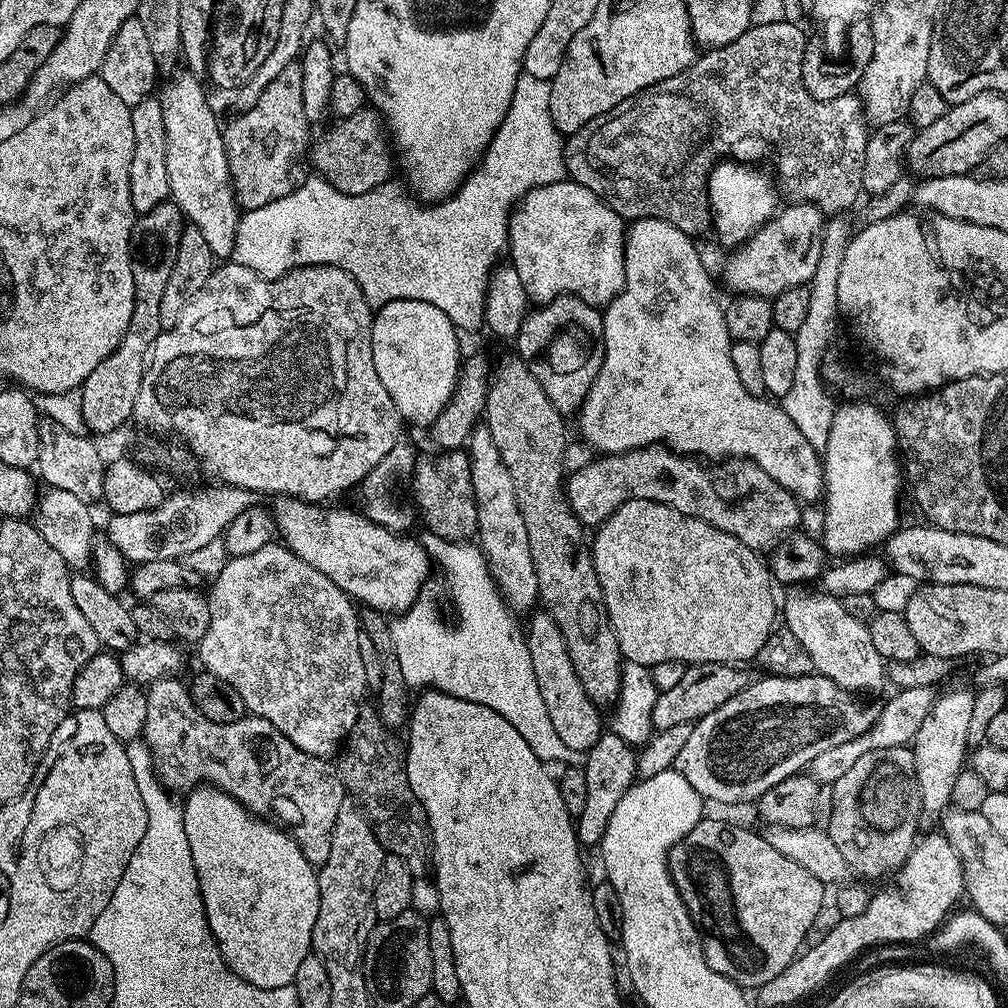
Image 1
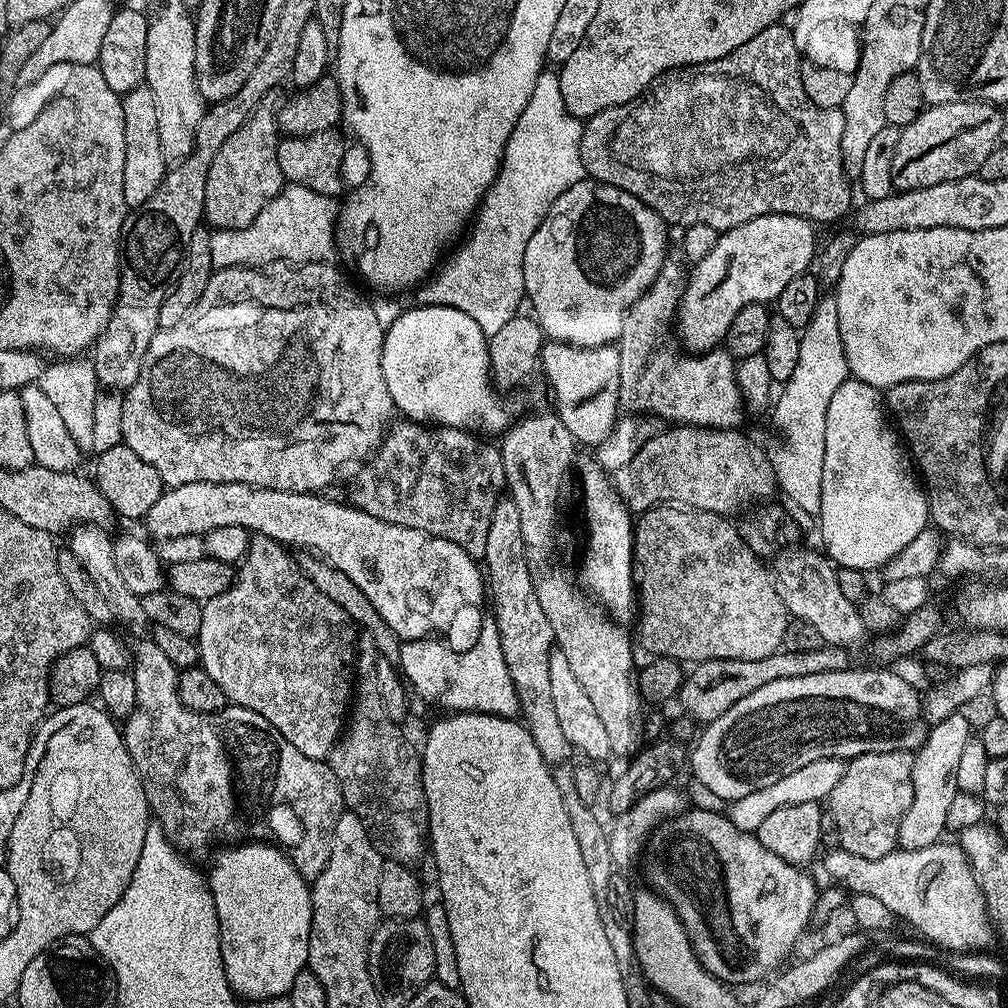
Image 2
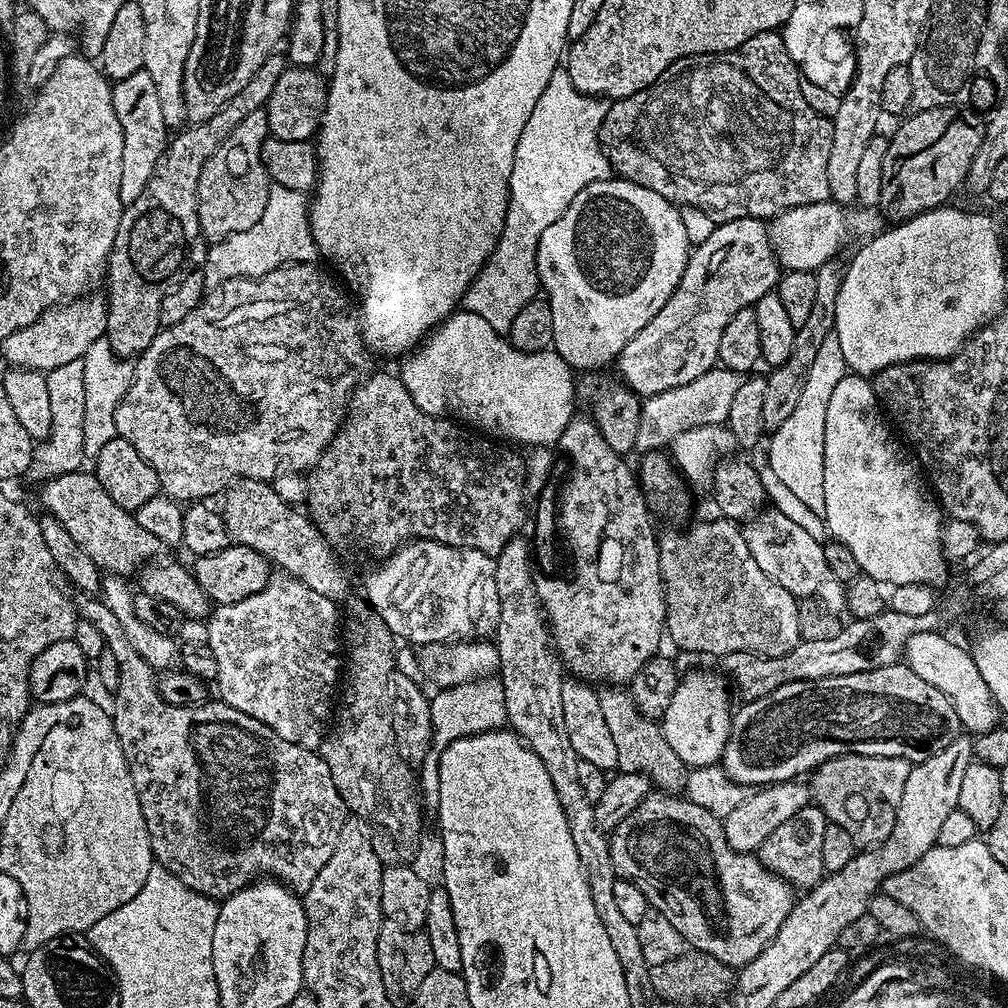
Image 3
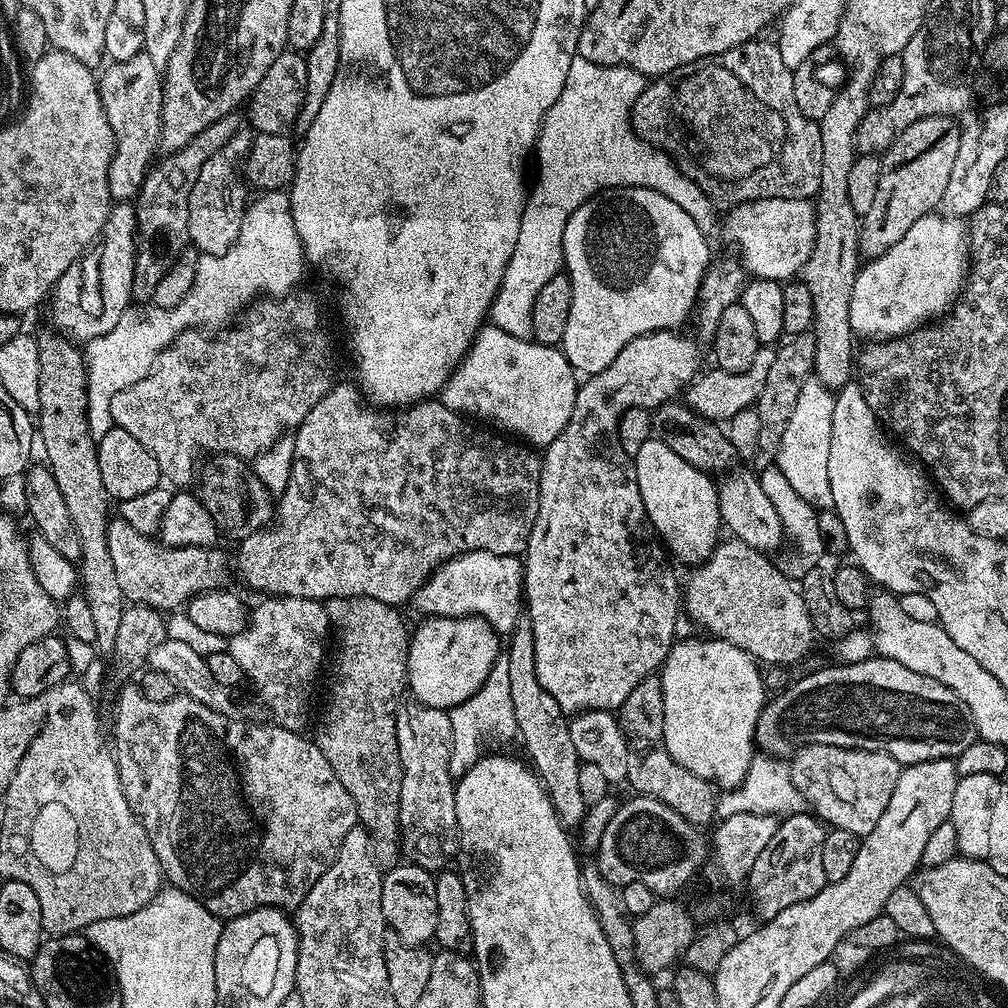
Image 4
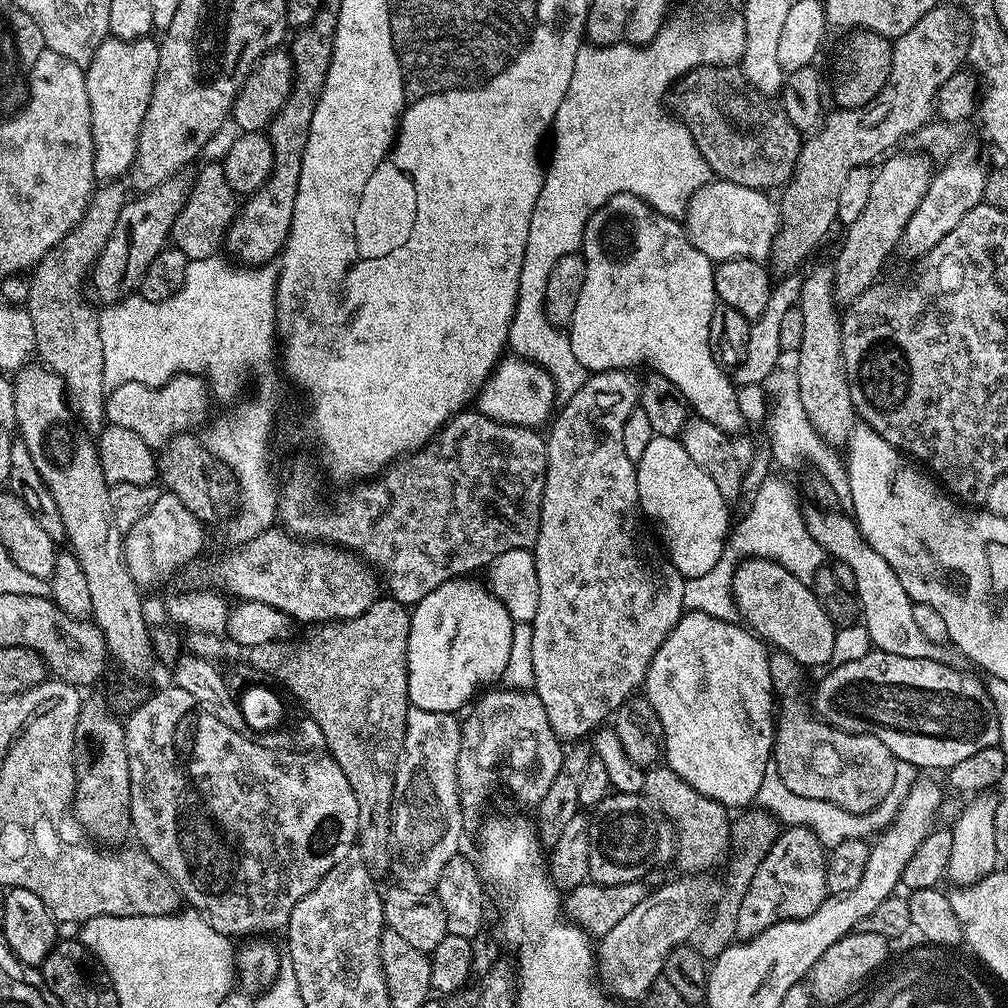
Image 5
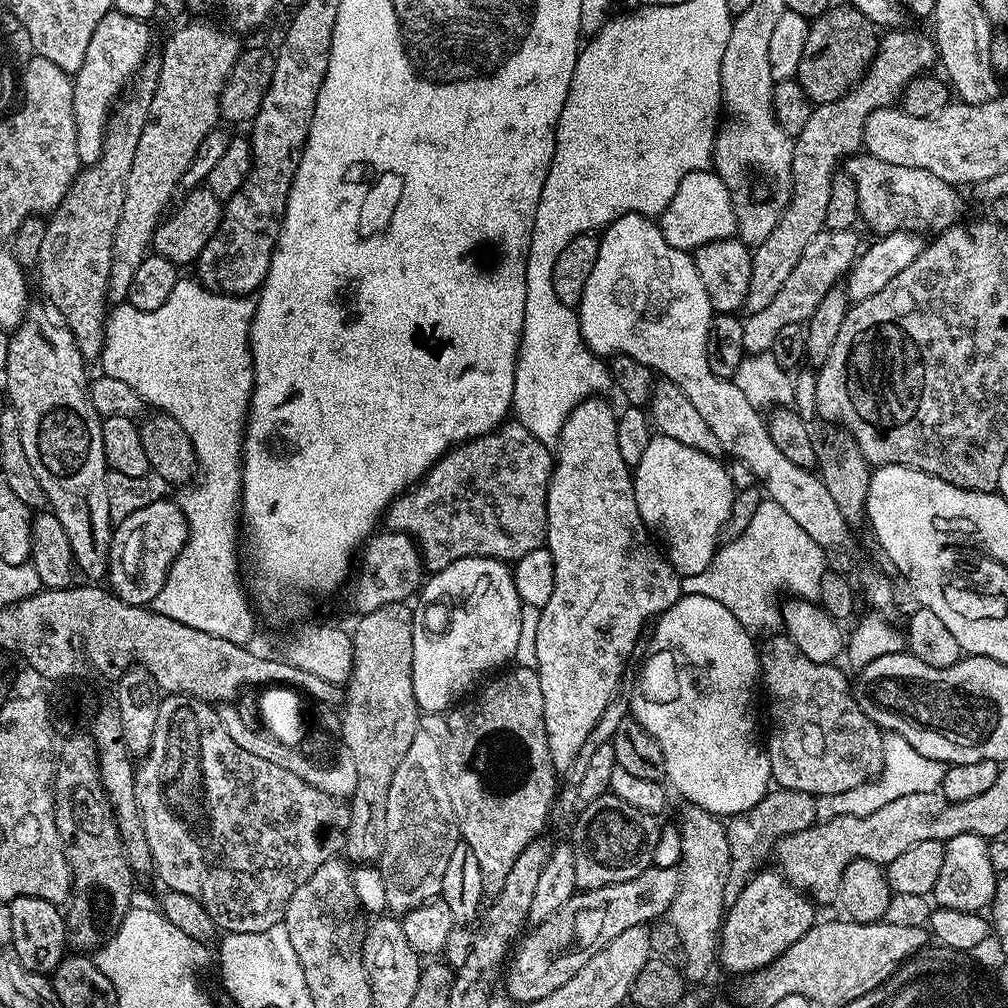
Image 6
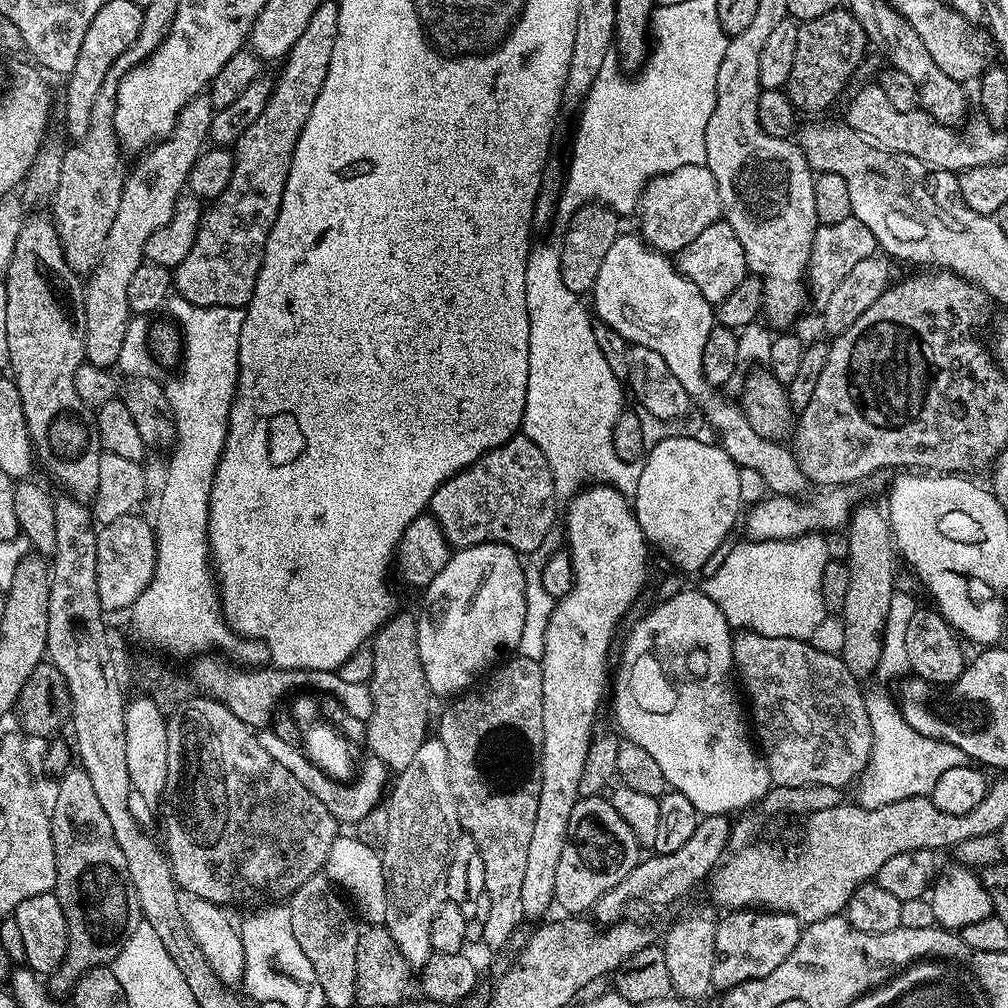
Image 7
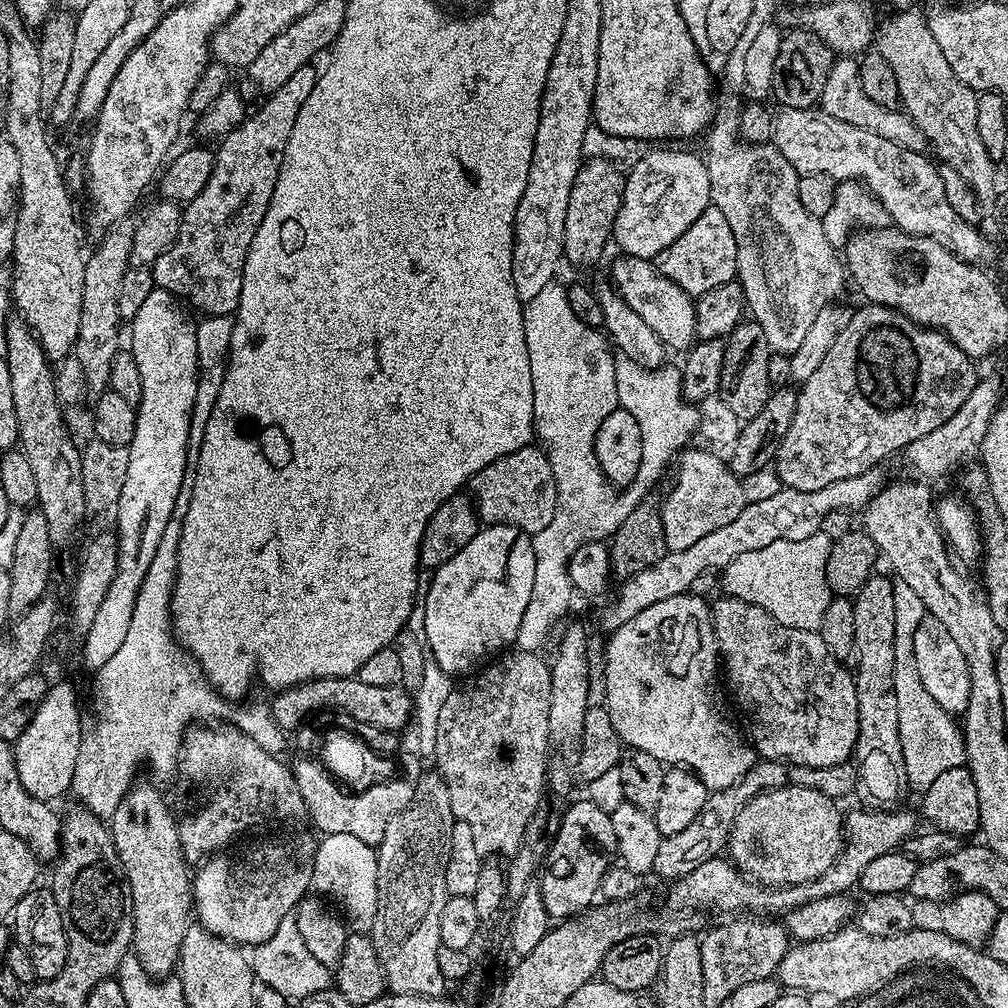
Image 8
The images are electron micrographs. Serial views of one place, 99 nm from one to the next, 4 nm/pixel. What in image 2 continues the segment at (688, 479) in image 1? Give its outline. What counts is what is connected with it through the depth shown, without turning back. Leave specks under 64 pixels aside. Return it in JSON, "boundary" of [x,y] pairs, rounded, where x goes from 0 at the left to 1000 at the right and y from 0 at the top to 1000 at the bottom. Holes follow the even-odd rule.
{"boundary":[[[663,423],[652,428],[633,446],[621,462],[609,468],[611,488],[619,495],[623,507],[634,510],[652,502],[678,502],[692,508],[707,508],[725,513],[734,500],[745,496],[758,498],[771,491],[770,471],[766,465],[765,451],[757,448],[738,427],[728,425],[692,425],[689,423]]]}

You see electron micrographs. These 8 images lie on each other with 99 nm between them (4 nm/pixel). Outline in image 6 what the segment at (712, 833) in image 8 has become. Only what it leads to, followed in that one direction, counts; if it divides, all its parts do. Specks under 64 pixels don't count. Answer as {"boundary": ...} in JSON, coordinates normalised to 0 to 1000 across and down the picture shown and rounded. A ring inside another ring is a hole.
{"boundary":[[[646,860],[621,875],[572,884],[560,899],[555,900],[536,918],[529,920],[525,929],[520,929],[515,934],[517,937],[512,944],[512,952],[504,960],[505,990],[513,992],[516,998],[523,998],[534,990],[542,990],[542,986],[546,986],[546,982],[554,982],[558,974],[565,974],[565,970],[569,970],[569,966],[573,966],[573,962],[577,962],[577,958],[581,958],[581,954],[585,954],[585,950],[589,950],[589,946],[593,946],[597,938],[605,938],[605,935],[609,935],[613,927],[634,917],[642,918],[644,915],[654,914],[660,907],[666,906],[669,887],[673,887],[674,878],[675,867],[671,861]]]}

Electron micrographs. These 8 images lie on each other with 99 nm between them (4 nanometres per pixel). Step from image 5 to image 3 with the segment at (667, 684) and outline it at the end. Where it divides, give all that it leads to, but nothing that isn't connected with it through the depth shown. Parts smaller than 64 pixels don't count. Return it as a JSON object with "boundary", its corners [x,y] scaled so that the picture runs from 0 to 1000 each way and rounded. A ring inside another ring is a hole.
{"boundary":[[[706,667],[676,670],[673,685],[669,685],[665,700],[661,700],[657,715],[659,731],[661,736],[665,736],[665,744],[669,744],[669,748],[673,748],[673,752],[677,752],[677,756],[682,758],[684,763],[709,759],[717,751],[718,741],[726,723],[728,697],[726,698],[727,691],[719,672],[714,671],[709,671]]]}

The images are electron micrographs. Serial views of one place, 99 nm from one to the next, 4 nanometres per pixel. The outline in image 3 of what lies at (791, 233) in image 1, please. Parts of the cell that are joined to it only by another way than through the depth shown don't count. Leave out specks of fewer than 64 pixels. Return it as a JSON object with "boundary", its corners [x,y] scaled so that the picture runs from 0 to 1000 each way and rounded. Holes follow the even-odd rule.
{"boundary":[[[741,214],[711,221],[704,236],[686,247],[681,268],[669,292],[665,292],[661,304],[657,304],[657,308],[653,308],[653,312],[649,312],[649,315],[645,315],[645,319],[641,319],[641,323],[637,323],[637,327],[633,327],[629,335],[625,335],[625,339],[621,339],[621,343],[611,354],[609,365],[615,368],[614,376],[632,393],[642,395],[695,375],[696,371],[711,364],[716,327],[720,327],[724,315],[728,315],[732,308],[749,304],[752,296],[767,289],[775,273],[776,267],[766,247],[762,222],[759,219]]]}

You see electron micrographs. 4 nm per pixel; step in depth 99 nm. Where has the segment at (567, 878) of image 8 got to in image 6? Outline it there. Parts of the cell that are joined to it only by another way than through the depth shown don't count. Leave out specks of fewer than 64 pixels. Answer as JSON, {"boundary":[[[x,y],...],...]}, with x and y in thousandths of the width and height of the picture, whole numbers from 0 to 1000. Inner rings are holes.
{"boundary":[[[604,788],[578,799],[570,810],[571,818],[567,821],[565,836],[572,882],[596,881],[621,875],[637,867],[637,863],[648,860],[647,848],[649,839],[653,838],[656,822],[648,807],[633,804],[633,800],[625,800],[625,796],[617,796],[617,792]]]}

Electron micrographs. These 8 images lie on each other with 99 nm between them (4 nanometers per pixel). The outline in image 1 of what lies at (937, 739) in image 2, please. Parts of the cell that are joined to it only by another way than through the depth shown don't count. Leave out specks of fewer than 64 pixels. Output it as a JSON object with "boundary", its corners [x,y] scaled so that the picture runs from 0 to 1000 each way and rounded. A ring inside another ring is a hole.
{"boundary":[[[948,683],[932,691],[915,717],[910,730],[903,737],[907,748],[907,764],[911,768],[911,784],[913,785],[913,804],[918,811],[932,811],[941,804],[946,775],[958,760],[961,749],[960,725],[962,724],[962,708],[966,708],[966,689],[956,683]]]}

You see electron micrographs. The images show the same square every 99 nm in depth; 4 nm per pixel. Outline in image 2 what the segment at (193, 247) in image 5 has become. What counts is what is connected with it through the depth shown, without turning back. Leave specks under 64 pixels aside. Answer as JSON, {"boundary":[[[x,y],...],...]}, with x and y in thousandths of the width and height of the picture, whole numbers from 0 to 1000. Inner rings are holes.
{"boundary":[[[277,90],[264,93],[264,97],[256,101],[252,113],[248,113],[248,117],[244,117],[244,121],[240,121],[240,125],[236,125],[224,141],[220,141],[220,149],[212,153],[212,161],[208,161],[204,177],[201,213],[211,227],[246,226],[248,220],[252,220],[252,216],[256,216],[262,205],[283,186],[280,169],[276,169],[274,148],[280,138],[276,114],[280,99],[278,94]]]}

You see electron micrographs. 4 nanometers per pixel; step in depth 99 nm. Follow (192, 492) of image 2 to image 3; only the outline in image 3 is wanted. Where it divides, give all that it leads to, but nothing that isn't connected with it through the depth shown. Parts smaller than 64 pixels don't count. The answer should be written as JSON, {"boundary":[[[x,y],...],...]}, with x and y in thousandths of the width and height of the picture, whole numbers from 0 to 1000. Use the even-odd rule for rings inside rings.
{"boundary":[[[408,536],[382,553],[379,561],[369,564],[361,575],[362,594],[383,617],[390,632],[420,641],[472,635],[491,628],[497,604],[491,585],[492,558],[480,547],[446,543],[430,536]]]}

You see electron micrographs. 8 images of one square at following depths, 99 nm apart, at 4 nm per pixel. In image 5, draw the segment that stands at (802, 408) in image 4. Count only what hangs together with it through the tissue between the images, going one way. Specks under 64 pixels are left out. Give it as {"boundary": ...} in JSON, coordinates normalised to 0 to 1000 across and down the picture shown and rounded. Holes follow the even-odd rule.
{"boundary":[[[766,368],[756,381],[756,385],[762,389],[782,389],[782,393],[772,394],[762,409],[762,435],[764,437],[762,440],[766,445],[767,457],[778,464],[790,464],[793,460],[802,460],[798,462],[805,462],[812,470],[815,470],[815,474],[823,478],[823,482],[829,489],[840,489],[841,470],[838,461],[834,457],[833,460],[829,457],[830,449],[810,430],[804,415],[800,415],[800,407],[796,407],[796,399],[792,395],[789,368]]]}

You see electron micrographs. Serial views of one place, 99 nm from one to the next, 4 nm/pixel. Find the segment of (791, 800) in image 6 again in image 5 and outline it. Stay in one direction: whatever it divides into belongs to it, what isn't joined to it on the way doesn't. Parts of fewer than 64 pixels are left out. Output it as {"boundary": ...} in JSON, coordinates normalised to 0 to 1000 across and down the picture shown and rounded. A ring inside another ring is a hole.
{"boundary":[[[744,802],[733,807],[725,814],[725,827],[723,829],[725,845],[722,851],[724,855],[724,869],[719,873],[716,885],[711,888],[707,896],[704,910],[699,914],[695,922],[692,934],[692,941],[700,952],[709,951],[712,946],[720,942],[731,932],[731,919],[733,901],[736,900],[736,894],[740,889],[740,884],[744,881],[744,874],[748,871],[748,866],[755,858],[756,851],[764,843],[774,826],[774,819],[770,812],[762,806],[753,802]]]}

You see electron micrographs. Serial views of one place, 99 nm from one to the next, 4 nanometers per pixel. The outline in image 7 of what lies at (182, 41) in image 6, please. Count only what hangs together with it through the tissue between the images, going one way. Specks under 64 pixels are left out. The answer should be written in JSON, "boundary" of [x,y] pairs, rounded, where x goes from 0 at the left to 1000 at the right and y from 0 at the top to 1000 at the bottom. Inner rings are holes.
{"boundary":[[[205,94],[191,96],[180,108],[167,134],[138,152],[136,159],[139,160],[132,167],[130,164],[117,200],[117,212],[113,212],[113,224],[109,224],[109,232],[105,232],[101,254],[86,271],[87,283],[83,286],[83,294],[81,290],[83,356],[86,360],[106,366],[118,362],[127,318],[132,316],[129,300],[125,297],[130,276],[133,268],[144,261],[145,236],[149,236],[153,228],[165,224],[165,220],[169,220],[169,212],[173,212],[173,204],[187,182],[187,173],[206,139],[211,110]]]}

